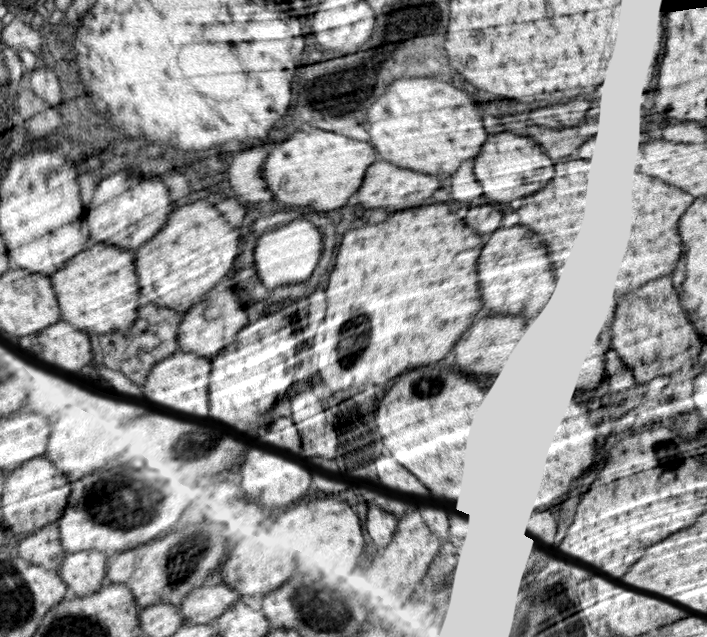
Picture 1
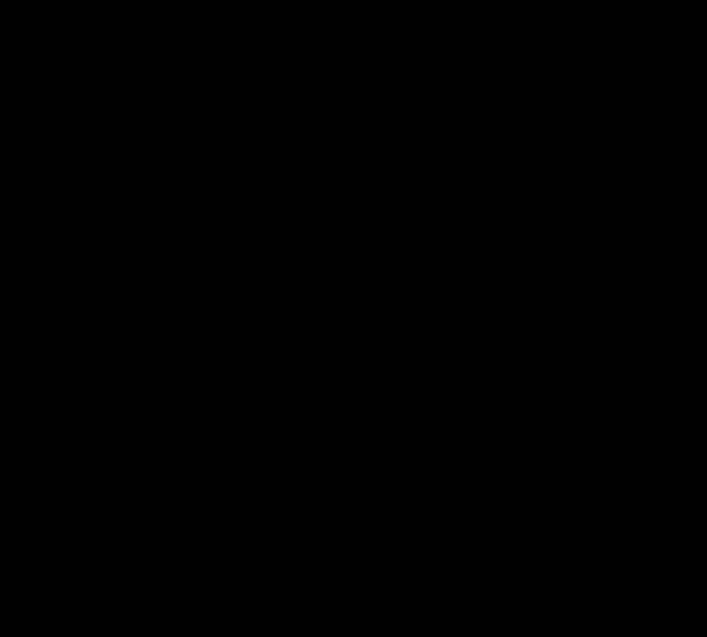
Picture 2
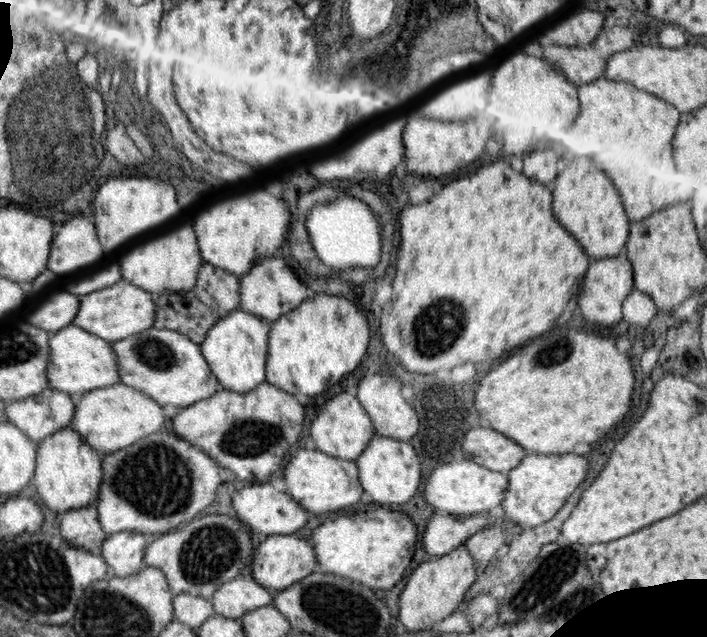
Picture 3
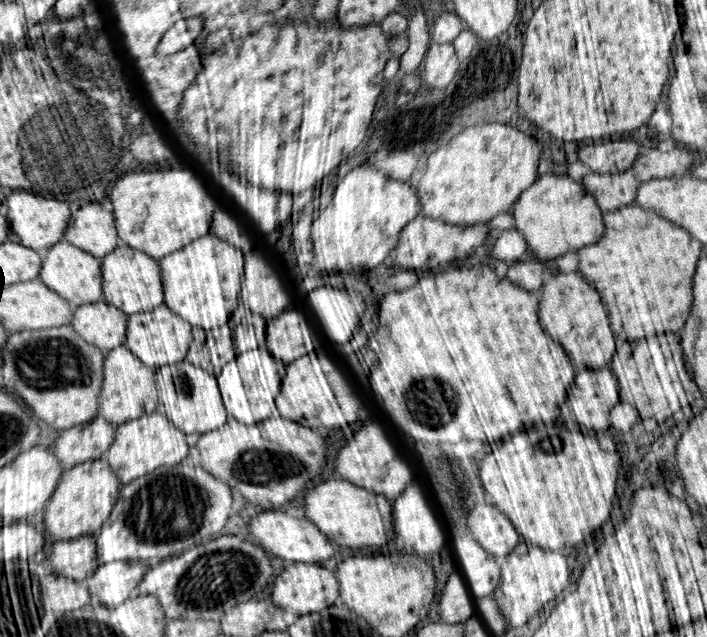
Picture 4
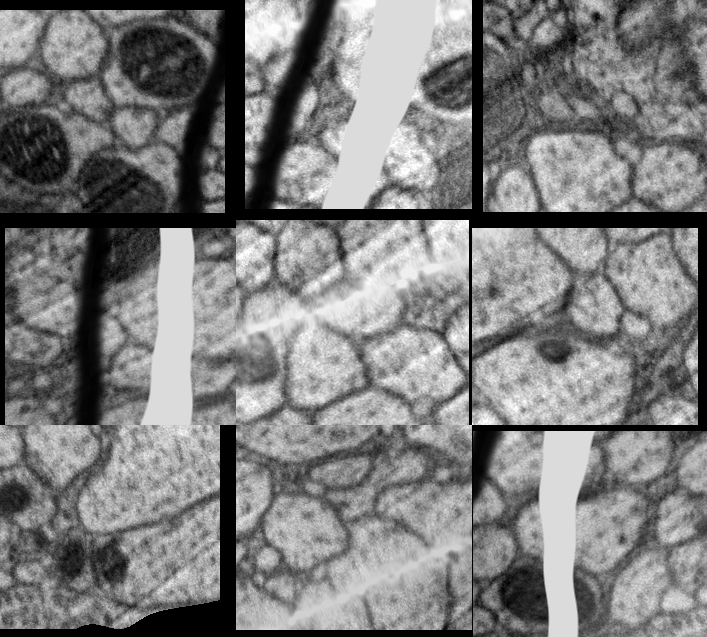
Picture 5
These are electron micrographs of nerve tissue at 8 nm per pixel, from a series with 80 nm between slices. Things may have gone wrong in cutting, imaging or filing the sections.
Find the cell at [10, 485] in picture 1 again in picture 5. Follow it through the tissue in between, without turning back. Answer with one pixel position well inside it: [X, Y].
[77, 44]

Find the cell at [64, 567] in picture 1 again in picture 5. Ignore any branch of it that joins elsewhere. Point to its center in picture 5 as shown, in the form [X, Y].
[131, 126]

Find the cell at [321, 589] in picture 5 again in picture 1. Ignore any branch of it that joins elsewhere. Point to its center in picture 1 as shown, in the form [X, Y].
[514, 265]

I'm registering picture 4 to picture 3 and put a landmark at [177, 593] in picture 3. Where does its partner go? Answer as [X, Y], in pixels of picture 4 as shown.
[169, 621]

